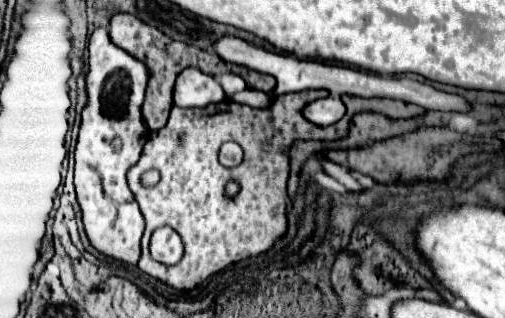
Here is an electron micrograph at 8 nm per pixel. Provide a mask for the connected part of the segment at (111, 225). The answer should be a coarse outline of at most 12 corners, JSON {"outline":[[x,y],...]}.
{"outline":[[91,34],[75,146],[91,246],[137,264],[143,222],[125,174],[149,128],[149,70]]}

